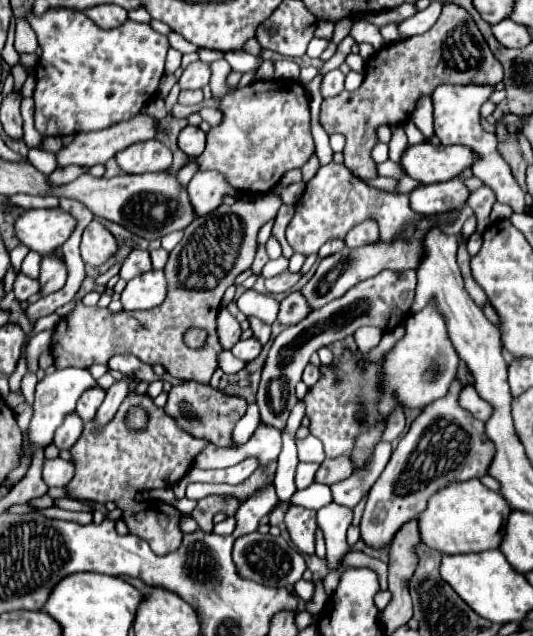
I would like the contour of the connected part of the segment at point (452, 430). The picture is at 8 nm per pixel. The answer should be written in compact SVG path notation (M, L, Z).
M455 377L447 395L423 407L407 435L401 437L385 471L367 495L367 507L359 525L365 543L377 549L389 545L401 523L407 523L425 511L433 493L445 489L449 483L479 479L489 473L495 459L495 445L485 433L485 423L459 405L461 389L463 383Z

